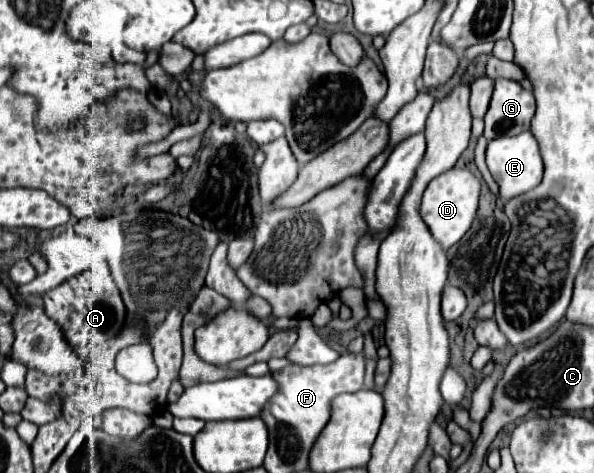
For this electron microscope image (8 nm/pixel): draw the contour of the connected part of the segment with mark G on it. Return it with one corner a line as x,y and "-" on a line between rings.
497,77
493,83
495,89
485,115
483,137
491,141
503,135
519,135
521,131
527,131
535,115
533,93
513,79

